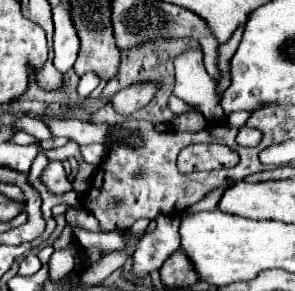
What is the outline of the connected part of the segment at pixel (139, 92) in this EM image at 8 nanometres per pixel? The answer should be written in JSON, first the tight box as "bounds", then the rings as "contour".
{"bounds":[112,82,156,114],"contour":[[[150,82],[134,84],[134,86],[120,90],[112,98],[112,106],[118,114],[132,114],[132,112],[140,110],[142,106],[146,106],[150,102],[150,98],[154,96],[154,92],[156,92],[156,86]]]}

